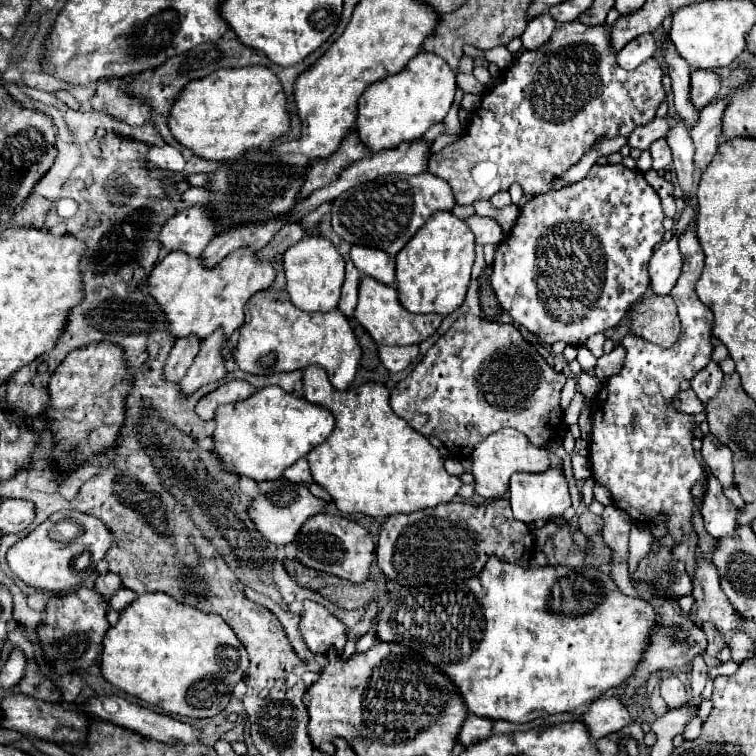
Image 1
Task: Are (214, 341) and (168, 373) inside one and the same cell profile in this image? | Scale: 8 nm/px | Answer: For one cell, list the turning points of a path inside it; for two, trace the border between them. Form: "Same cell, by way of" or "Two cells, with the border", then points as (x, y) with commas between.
Two cells, with the border (177, 385), (187, 372), (188, 366), (191, 366), (195, 360), (200, 346)

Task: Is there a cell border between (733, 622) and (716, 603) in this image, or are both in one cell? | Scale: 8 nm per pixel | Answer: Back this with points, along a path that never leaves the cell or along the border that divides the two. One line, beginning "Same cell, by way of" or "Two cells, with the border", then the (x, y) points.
Same cell, by way of (726, 613)

